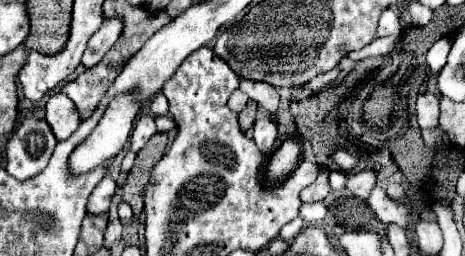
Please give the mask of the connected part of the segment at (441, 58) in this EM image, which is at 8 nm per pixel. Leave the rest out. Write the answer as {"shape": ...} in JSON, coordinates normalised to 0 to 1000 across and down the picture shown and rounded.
{"shape":[[[948,145],[944,160],[931,168],[931,184],[918,199],[918,246],[927,262],[927,277],[948,277],[961,246],[961,215],[966,215],[966,160],[957,145]]]}

